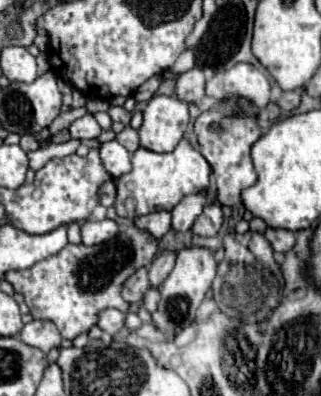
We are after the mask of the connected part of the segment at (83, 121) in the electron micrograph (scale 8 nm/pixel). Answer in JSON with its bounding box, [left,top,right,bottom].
[68,115,102,139]

